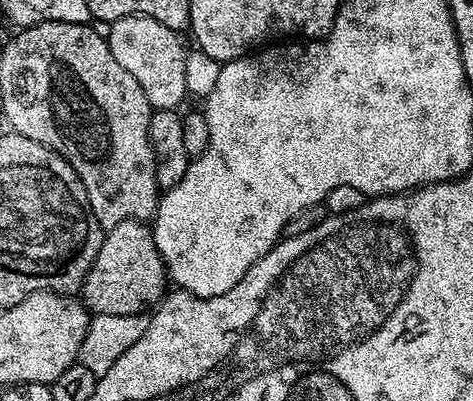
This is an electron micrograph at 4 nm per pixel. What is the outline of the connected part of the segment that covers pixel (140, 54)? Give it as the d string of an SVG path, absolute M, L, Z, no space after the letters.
M122 17L110 22L108 29L111 30L106 30L105 36L107 46L113 51L113 59L117 59L117 63L121 63L121 67L125 67L125 71L129 71L137 83L141 83L141 91L145 91L145 99L149 99L152 110L178 110L187 93L187 49L179 38L182 36L176 30L165 27L165 23L157 23L157 19L152 17Z

